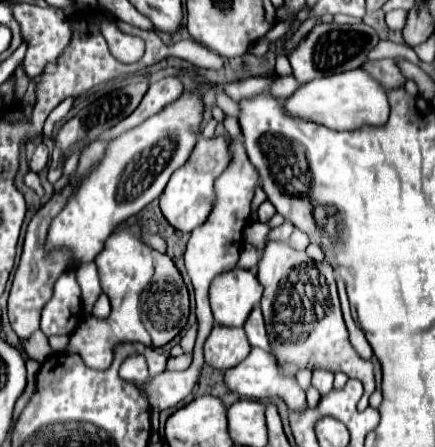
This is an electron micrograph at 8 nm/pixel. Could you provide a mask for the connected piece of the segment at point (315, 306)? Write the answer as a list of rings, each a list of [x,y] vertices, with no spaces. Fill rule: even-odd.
[[[269,241],[263,257],[259,261],[257,279],[263,285],[261,309],[267,325],[267,335],[271,339],[273,355],[283,365],[287,375],[295,375],[297,369],[329,369],[343,371],[349,377],[359,379],[364,387],[360,411],[367,408],[367,401],[375,391],[375,373],[373,363],[359,357],[349,341],[349,333],[341,315],[337,287],[333,279],[333,269],[317,263],[317,273],[295,273],[309,265],[311,259],[303,251],[291,249],[283,241]],[[325,313],[325,315],[321,315]]]

